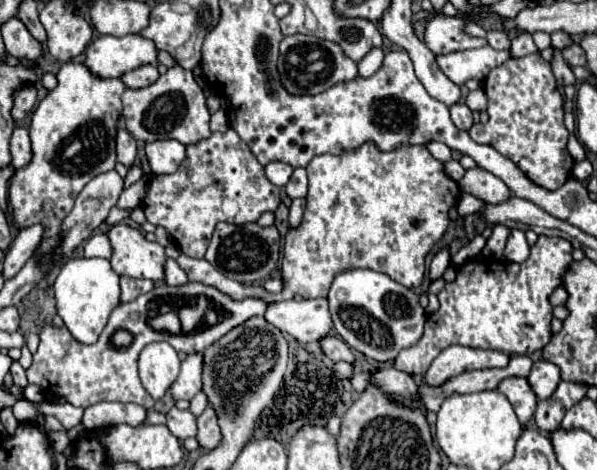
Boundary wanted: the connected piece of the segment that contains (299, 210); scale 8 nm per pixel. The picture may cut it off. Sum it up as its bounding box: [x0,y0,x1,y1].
[290,197,306,227]

